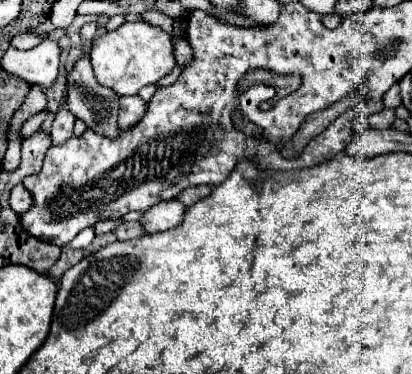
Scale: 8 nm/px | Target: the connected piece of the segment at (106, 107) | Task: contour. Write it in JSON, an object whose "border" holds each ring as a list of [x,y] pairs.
{"border":[[[86,56],[76,62],[74,70],[68,76],[68,106],[70,106],[70,112],[76,114],[76,118],[80,118],[92,132],[106,136],[106,138],[118,138],[120,136],[120,128],[116,124],[118,108],[120,108],[118,98],[120,96],[114,90],[98,84],[98,80],[92,72],[90,60]]]}

